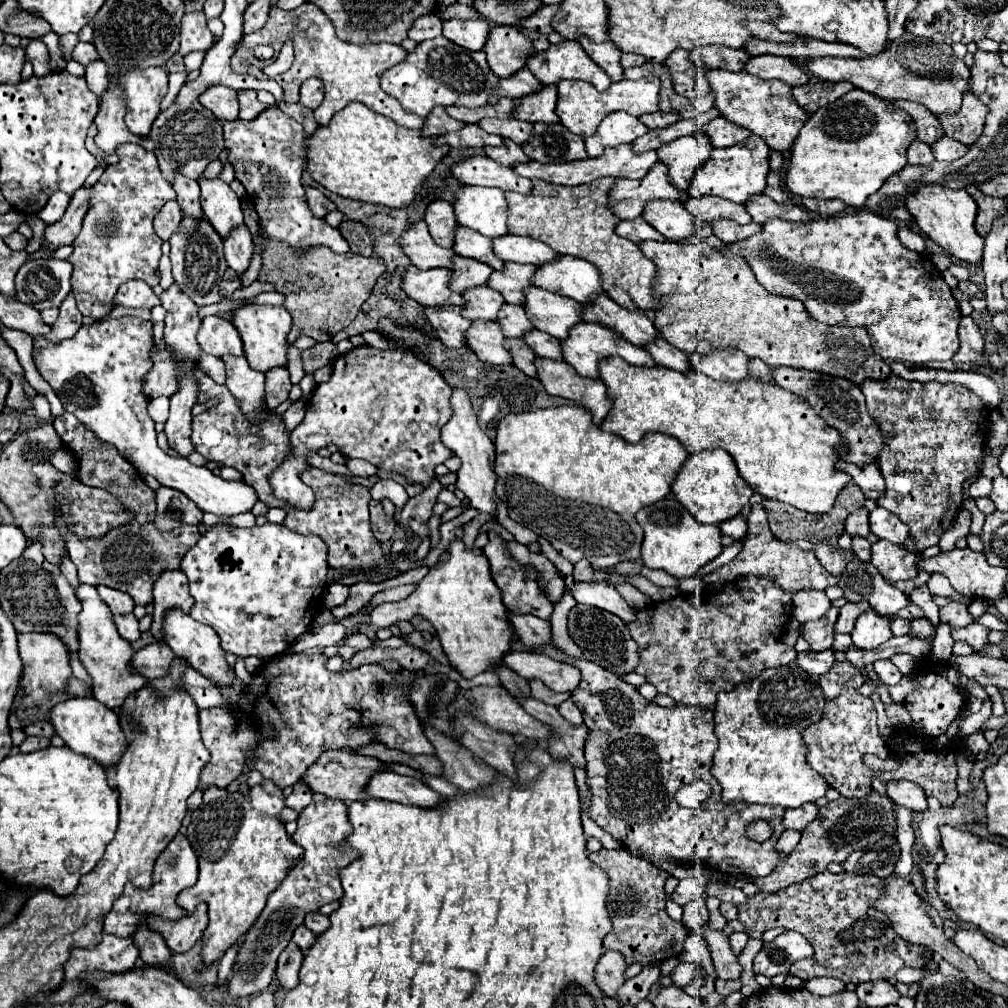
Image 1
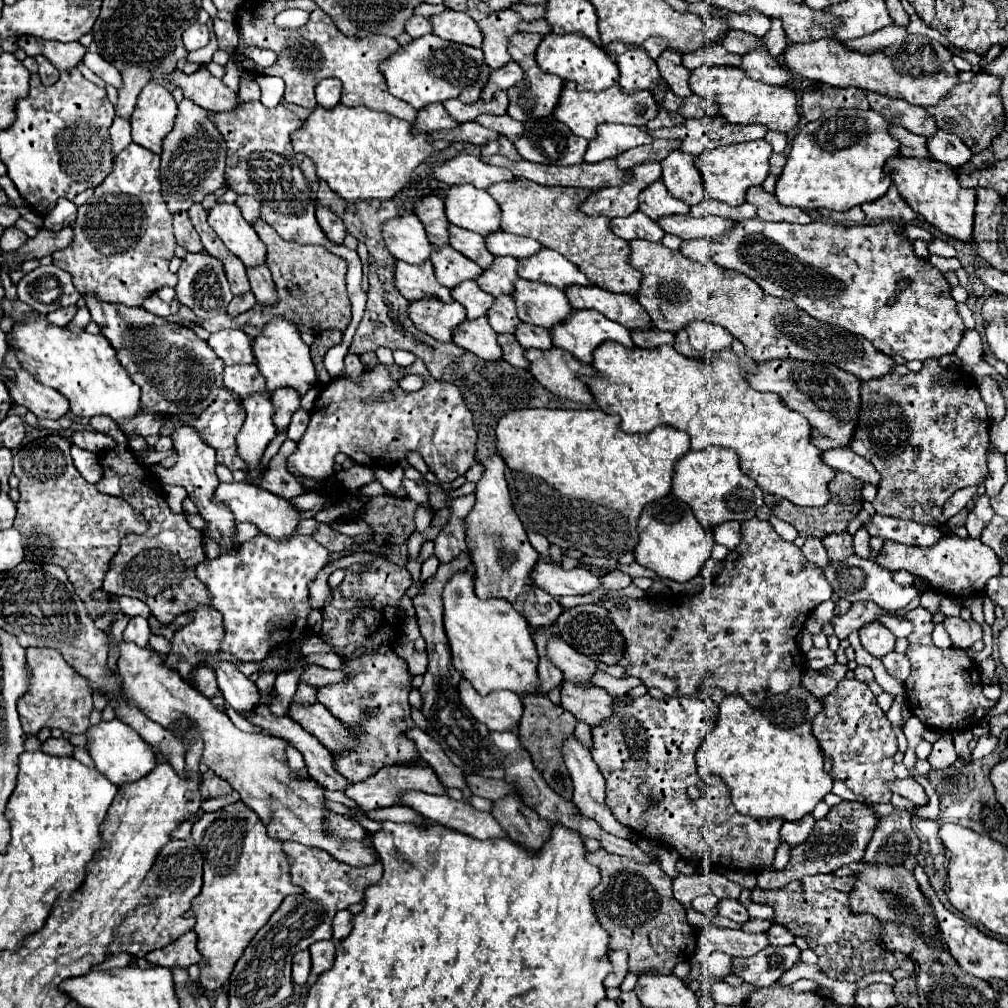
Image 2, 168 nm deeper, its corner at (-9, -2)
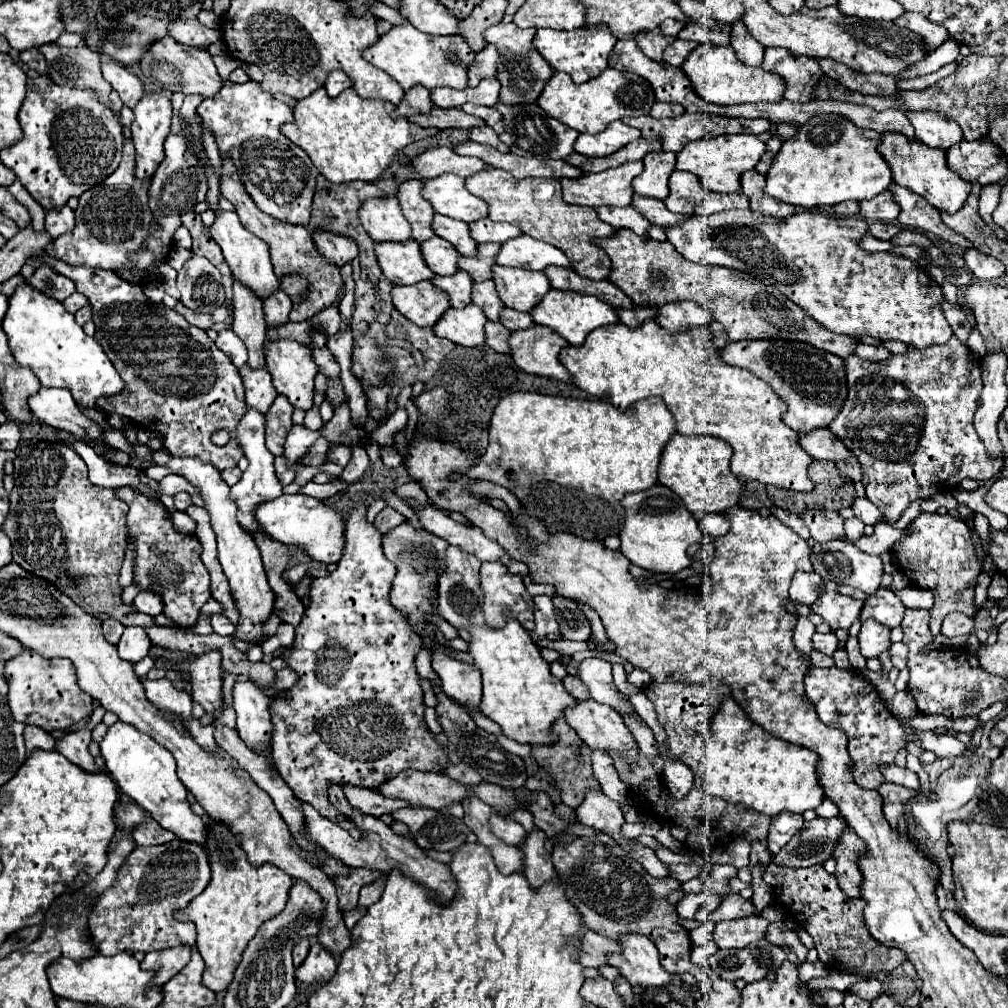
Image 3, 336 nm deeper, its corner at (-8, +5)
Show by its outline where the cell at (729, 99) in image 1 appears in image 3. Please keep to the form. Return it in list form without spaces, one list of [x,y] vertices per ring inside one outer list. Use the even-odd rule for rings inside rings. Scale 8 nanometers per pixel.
[[[699,45],[683,63],[683,73],[693,83],[695,91],[715,105],[739,105],[739,103],[757,103],[757,101],[781,101],[783,99],[783,79],[775,73],[767,73],[761,67],[743,65],[731,47],[719,45]]]

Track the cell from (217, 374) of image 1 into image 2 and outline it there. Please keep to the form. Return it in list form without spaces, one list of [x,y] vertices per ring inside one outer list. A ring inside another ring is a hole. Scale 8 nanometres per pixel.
[[[234,364],[224,368],[224,386],[236,392],[240,398],[266,392],[266,380],[256,364]]]

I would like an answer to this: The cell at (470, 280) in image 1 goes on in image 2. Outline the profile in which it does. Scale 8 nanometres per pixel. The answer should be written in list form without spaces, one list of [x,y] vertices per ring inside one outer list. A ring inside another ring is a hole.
[[[442,246],[442,248],[432,248],[430,260],[434,264],[436,278],[446,286],[454,288],[464,280],[474,280],[476,276],[482,274],[482,268],[476,266],[476,262],[468,260],[460,252],[456,252],[452,246]]]

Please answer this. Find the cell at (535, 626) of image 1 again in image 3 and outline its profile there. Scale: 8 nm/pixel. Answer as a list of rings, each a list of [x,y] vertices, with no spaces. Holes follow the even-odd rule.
[[[583,659],[577,663],[577,677],[587,685],[591,697],[597,703],[611,705],[619,713],[631,713],[633,707],[625,697],[615,689],[611,677],[611,663],[603,659]]]

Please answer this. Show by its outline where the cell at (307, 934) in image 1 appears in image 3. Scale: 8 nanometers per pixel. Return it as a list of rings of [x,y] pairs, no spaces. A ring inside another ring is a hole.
[[[313,943],[307,959],[303,961],[303,967],[297,967],[295,977],[303,983],[327,983],[333,977],[335,969],[337,963],[333,955],[321,943]]]

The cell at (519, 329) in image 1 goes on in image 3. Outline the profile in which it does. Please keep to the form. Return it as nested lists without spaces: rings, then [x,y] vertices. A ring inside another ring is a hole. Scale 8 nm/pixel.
[[[481,281],[473,285],[473,303],[485,311],[489,321],[499,321],[499,313],[505,307],[495,291],[493,281]]]

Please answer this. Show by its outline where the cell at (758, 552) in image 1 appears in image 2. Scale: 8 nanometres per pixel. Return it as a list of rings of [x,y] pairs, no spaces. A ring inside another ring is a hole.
[[[806,538],[806,544],[804,544],[802,552],[804,552],[804,556],[806,556],[810,562],[814,562],[814,564],[820,566],[820,568],[824,568],[824,566],[828,564],[826,550],[824,550],[824,546],[822,546],[822,542],[820,542],[818,538]]]

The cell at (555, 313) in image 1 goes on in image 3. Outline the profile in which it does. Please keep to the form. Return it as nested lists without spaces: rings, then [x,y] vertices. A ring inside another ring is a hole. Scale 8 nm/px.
[[[493,265],[493,281],[501,301],[515,311],[531,311],[551,291],[551,283],[541,271]]]

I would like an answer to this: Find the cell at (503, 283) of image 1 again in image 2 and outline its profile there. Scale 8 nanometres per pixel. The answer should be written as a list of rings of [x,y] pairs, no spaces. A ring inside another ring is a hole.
[[[498,256],[494,258],[492,266],[482,272],[480,278],[474,282],[488,294],[500,296],[500,294],[512,294],[512,282],[518,278],[516,274],[518,260],[512,256]]]

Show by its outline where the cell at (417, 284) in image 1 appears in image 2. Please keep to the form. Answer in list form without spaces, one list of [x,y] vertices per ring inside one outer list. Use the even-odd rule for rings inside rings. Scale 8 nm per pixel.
[[[396,260],[394,280],[396,280],[398,292],[406,300],[418,300],[418,298],[424,298],[424,296],[436,296],[442,302],[450,302],[452,300],[450,290],[436,280],[430,260],[422,262],[420,266]]]

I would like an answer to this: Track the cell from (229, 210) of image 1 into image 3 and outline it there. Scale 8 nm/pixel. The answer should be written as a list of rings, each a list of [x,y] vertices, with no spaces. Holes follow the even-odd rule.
[[[221,211],[215,217],[215,223],[211,225],[211,235],[219,243],[225,261],[229,263],[231,271],[235,273],[235,279],[241,279],[241,283],[247,283],[247,287],[255,295],[259,295],[263,299],[263,297],[271,295],[279,287],[279,279],[275,277],[273,265],[269,261],[269,249],[267,249],[267,245],[259,237],[251,235],[251,231],[247,231],[243,227],[243,223],[235,215],[235,211]]]

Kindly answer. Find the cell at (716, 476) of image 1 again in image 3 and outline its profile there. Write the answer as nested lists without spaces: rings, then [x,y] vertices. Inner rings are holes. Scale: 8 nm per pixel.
[[[675,433],[669,439],[659,465],[659,483],[675,491],[691,513],[725,513],[739,507],[739,491],[743,483],[731,475],[731,445],[719,437],[683,437]]]

